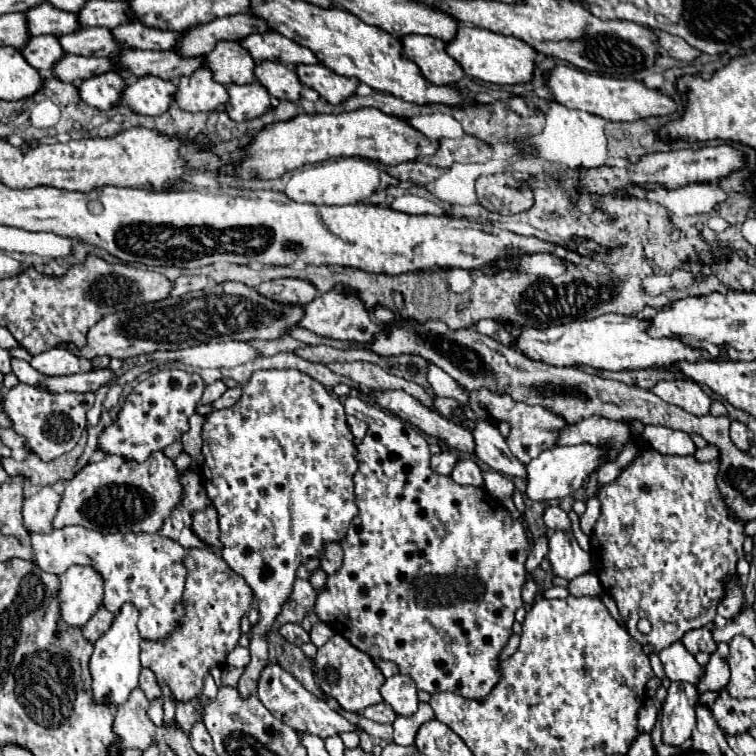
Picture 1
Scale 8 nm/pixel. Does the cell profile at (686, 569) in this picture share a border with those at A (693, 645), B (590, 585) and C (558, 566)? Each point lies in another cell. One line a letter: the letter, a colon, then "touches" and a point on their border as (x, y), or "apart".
A: touches (692, 629)
B: touches (598, 580)
C: touches (592, 560)

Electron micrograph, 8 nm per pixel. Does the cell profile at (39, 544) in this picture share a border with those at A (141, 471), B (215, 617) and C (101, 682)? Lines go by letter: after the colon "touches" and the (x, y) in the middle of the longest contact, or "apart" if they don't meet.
A: touches (106, 533)
B: touches (182, 603)
C: touches (138, 617)

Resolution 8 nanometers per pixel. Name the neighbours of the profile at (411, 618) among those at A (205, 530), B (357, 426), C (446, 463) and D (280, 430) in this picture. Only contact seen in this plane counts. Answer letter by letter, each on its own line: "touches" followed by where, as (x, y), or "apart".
A: apart
B: touches (363, 421)
C: touches (434, 471)
D: touches (354, 494)

